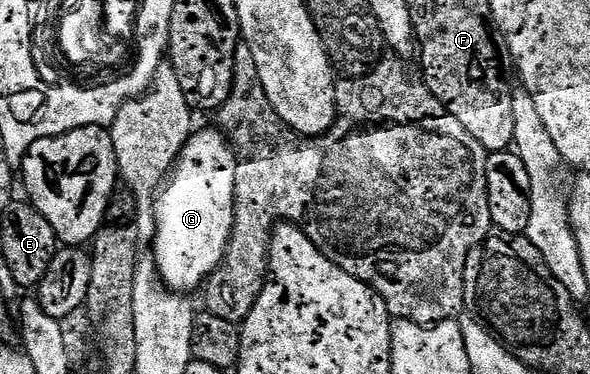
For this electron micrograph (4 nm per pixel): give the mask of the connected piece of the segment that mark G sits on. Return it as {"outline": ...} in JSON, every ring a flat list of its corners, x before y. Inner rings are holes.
{"outline":[[218,128,192,132,191,138,179,152,179,160,169,174,169,180,162,186,155,206,155,254,153,260,159,271,159,279,172,293,190,294,204,284,223,261,233,235,234,189,236,184,237,163,231,142]]}

